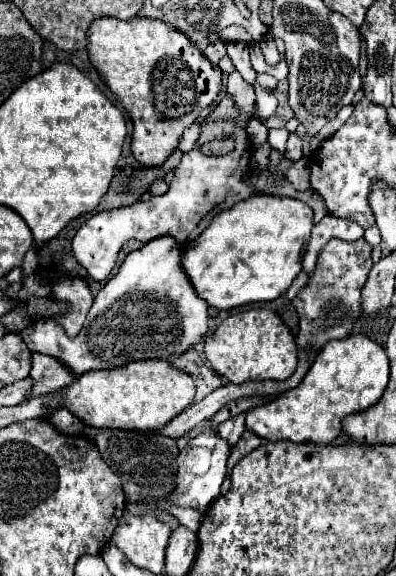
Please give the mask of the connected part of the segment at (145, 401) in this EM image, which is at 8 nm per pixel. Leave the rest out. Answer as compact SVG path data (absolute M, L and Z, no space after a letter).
M133 361L113 371L87 371L63 389L67 409L89 427L161 429L193 403L195 383L167 361Z

